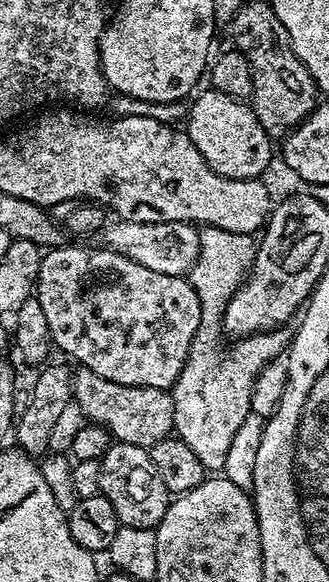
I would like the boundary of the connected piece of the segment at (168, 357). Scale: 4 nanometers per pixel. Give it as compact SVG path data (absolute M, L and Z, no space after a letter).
M64 245L48 250L39 260L39 282L37 284L37 297L41 301L41 310L49 320L49 333L52 344L59 347L71 359L76 359L79 367L88 367L97 377L105 377L105 381L113 381L117 385L130 387L152 387L166 391L174 388L177 377L191 348L193 337L201 323L201 301L193 289L190 278L181 275L166 275L153 273L153 269L145 269L145 265L137 265L137 261L129 261L129 257L121 257L121 253L108 251L102 245L95 247L70 247Z

